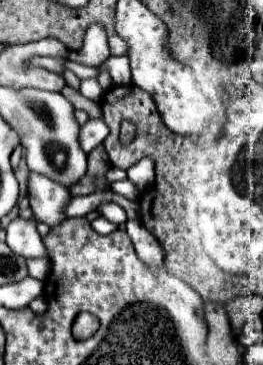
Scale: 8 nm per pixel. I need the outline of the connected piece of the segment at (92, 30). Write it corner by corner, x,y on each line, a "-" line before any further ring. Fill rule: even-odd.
92,23
86,29
84,35
84,45
80,51
72,51
68,55
70,61
78,61
82,65
90,65
90,67
98,67
100,63
104,63
104,59
108,59
110,55
110,47
108,47
108,37
106,37
106,29
102,23

